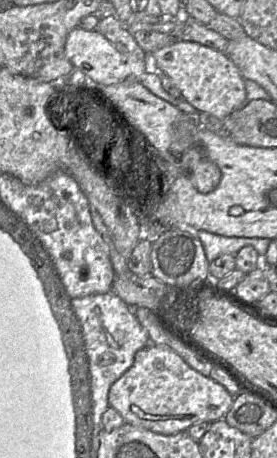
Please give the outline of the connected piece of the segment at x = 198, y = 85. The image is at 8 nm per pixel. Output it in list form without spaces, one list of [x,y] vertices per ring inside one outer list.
[[[178,40],[173,44],[151,53],[157,71],[166,74],[181,92],[181,97],[200,112],[207,112],[215,117],[224,118],[240,109],[246,99],[245,79],[227,54],[192,41]]]

